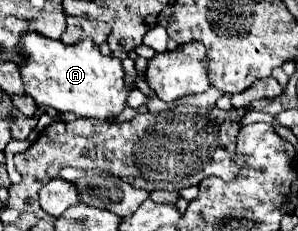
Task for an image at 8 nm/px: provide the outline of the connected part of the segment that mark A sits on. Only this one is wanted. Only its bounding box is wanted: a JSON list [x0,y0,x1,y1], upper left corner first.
[20,33,132,123]

